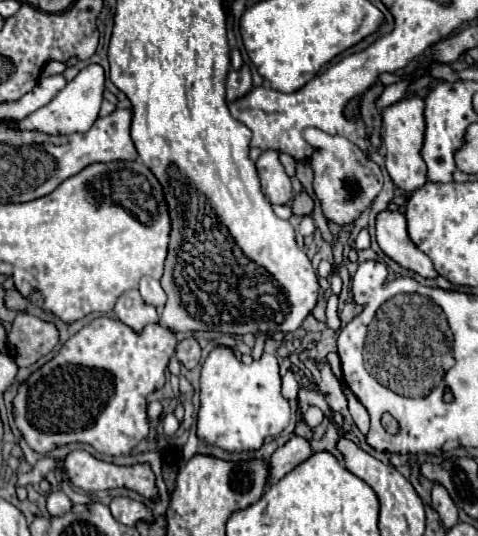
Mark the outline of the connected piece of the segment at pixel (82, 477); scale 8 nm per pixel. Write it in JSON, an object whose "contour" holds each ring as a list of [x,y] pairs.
{"contour":[[[75,449],[71,451],[65,459],[63,459],[63,467],[67,473],[67,479],[71,481],[71,485],[83,489],[83,491],[103,491],[103,489],[115,489],[115,487],[125,487],[125,489],[133,489],[137,493],[141,493],[143,497],[157,497],[157,487],[155,487],[155,475],[151,471],[149,465],[133,465],[133,467],[119,467],[113,463],[105,463],[95,459],[91,453],[83,451],[83,449]]]}

